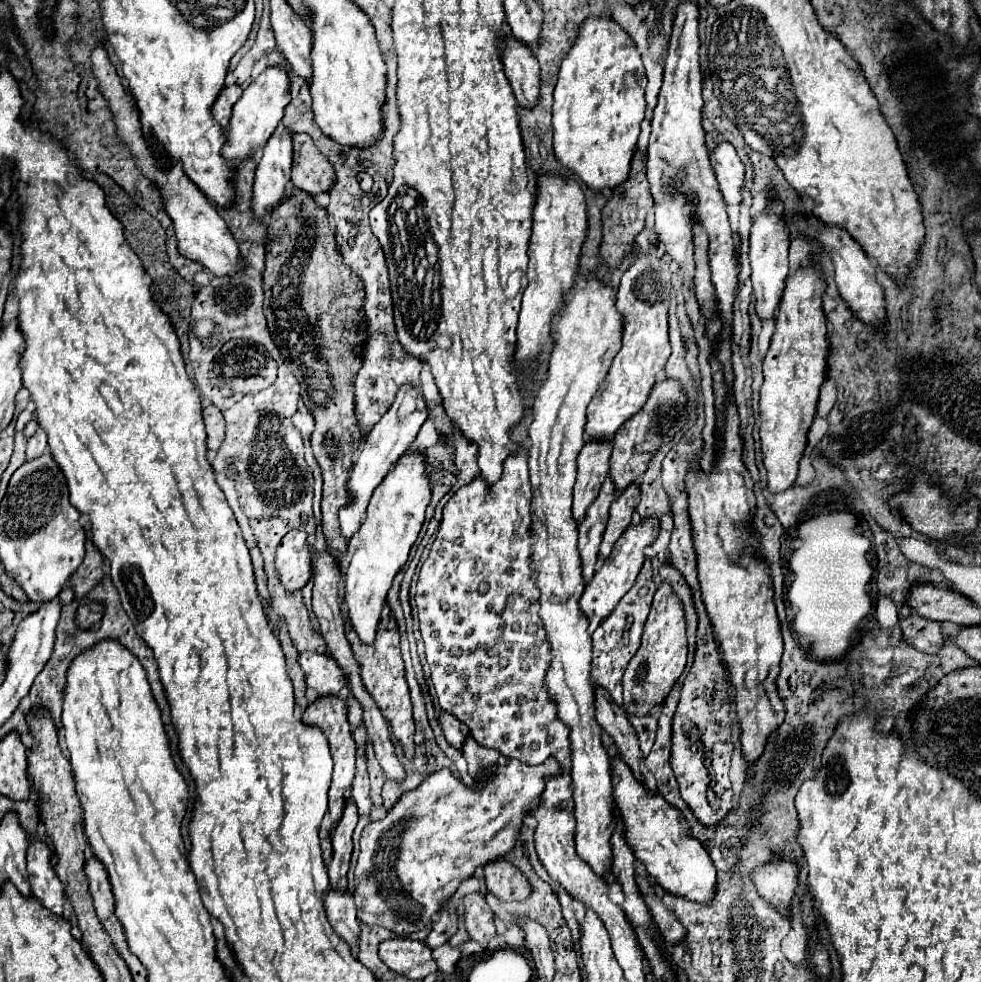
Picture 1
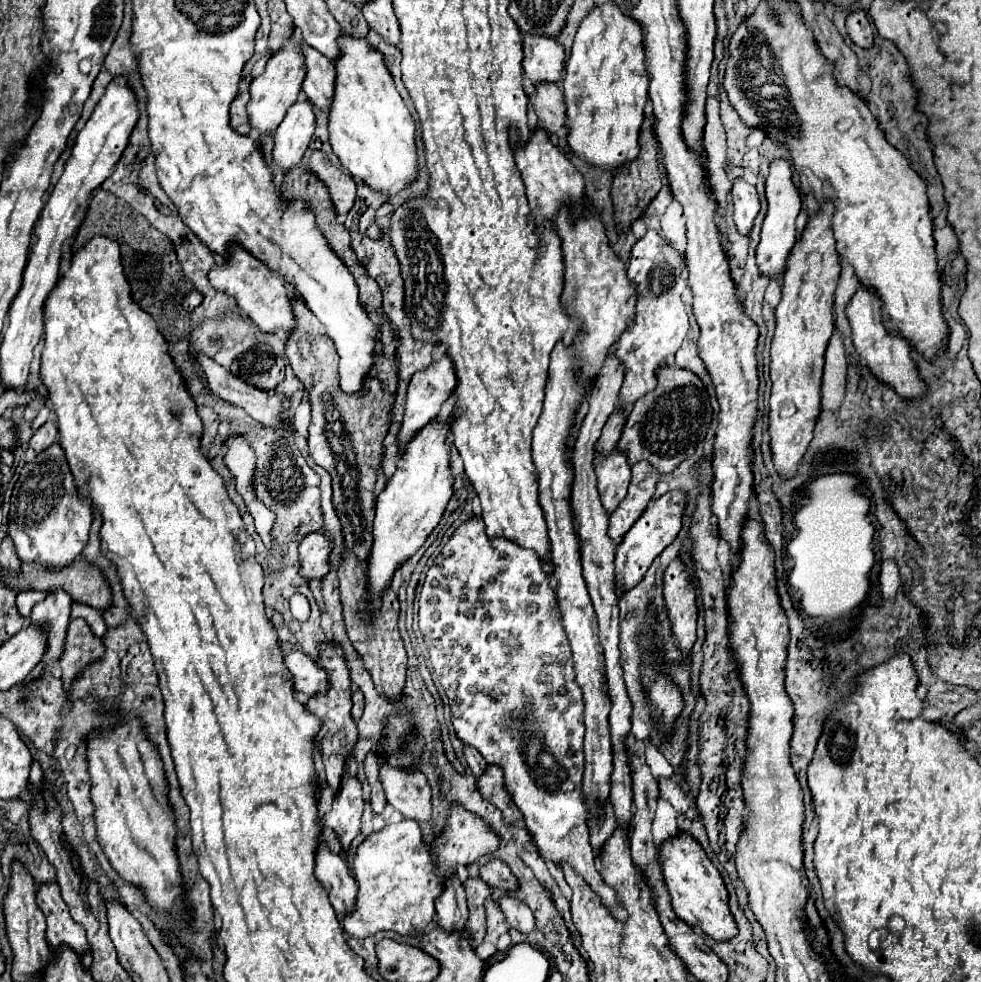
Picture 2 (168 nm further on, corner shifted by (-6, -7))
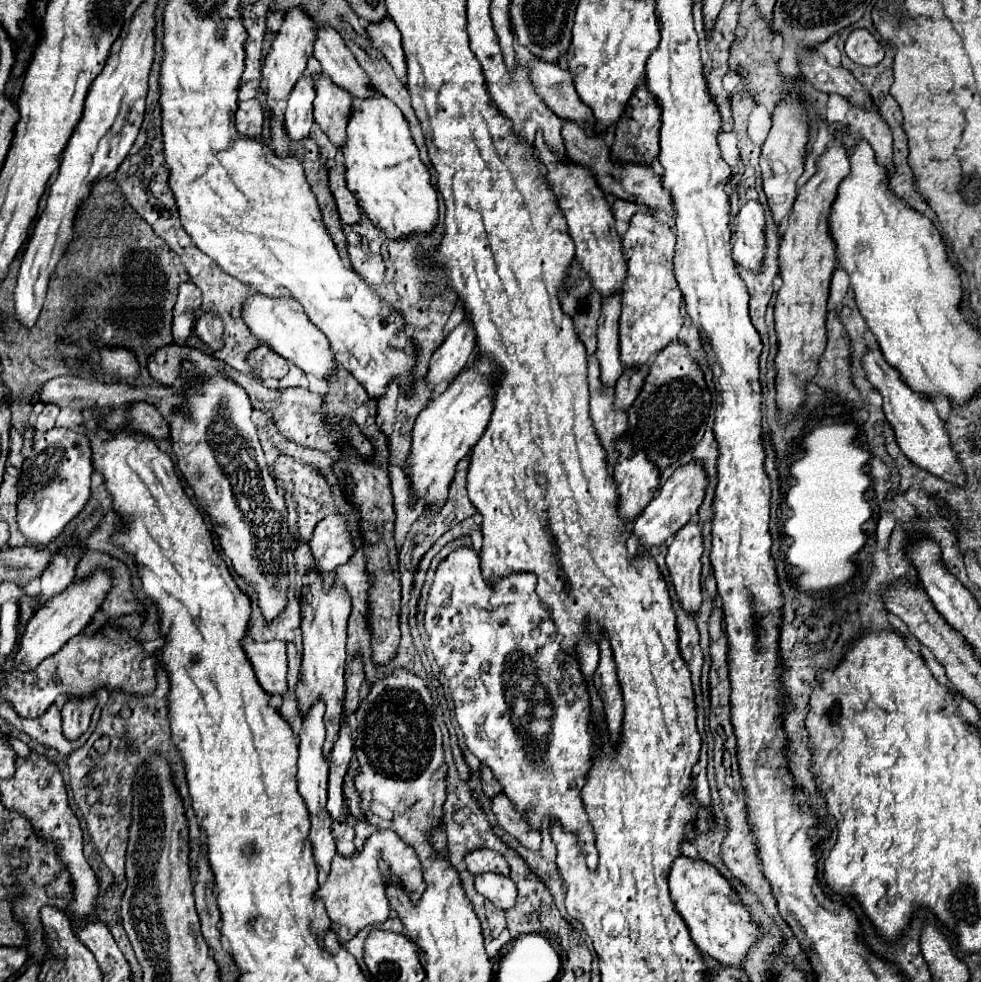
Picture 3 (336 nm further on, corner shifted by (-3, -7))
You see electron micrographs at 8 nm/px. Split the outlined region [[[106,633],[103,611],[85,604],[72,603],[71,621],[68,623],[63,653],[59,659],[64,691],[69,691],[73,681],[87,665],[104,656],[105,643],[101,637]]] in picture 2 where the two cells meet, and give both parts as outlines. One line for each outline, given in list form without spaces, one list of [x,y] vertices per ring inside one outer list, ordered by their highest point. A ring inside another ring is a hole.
[[[73,602],[71,607],[71,619],[75,618],[86,620],[92,633],[94,633],[97,638],[104,637],[107,633],[107,624],[105,624],[103,611],[95,610],[95,608],[85,604]]]
[[[71,619],[68,623],[63,653],[59,659],[64,691],[69,691],[79,673],[93,661],[101,660],[105,654],[105,643],[92,633],[86,620]]]

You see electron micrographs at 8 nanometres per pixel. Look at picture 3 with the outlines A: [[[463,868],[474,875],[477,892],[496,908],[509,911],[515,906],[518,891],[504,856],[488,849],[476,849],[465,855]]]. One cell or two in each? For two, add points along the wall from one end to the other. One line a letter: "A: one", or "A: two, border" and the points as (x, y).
A: two, border (474, 877), (480, 873), (488, 872), (509, 877)

